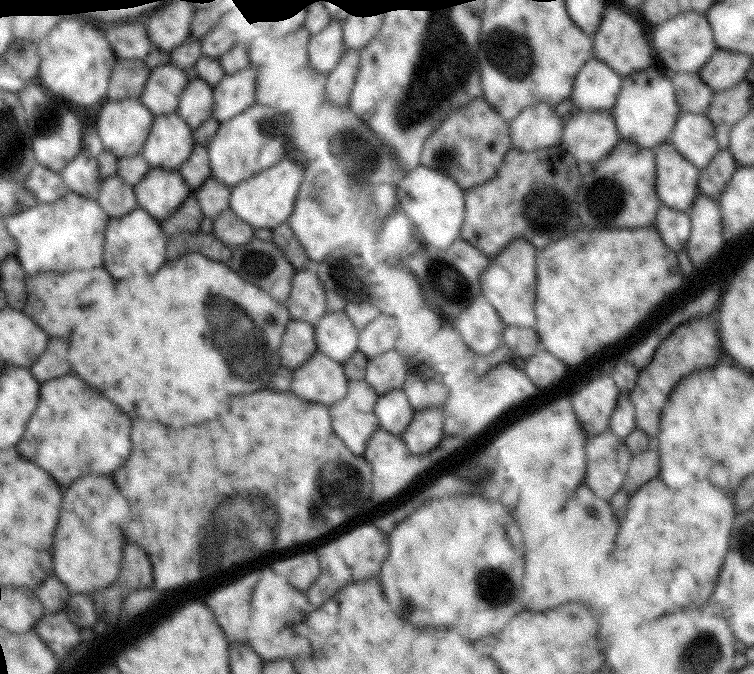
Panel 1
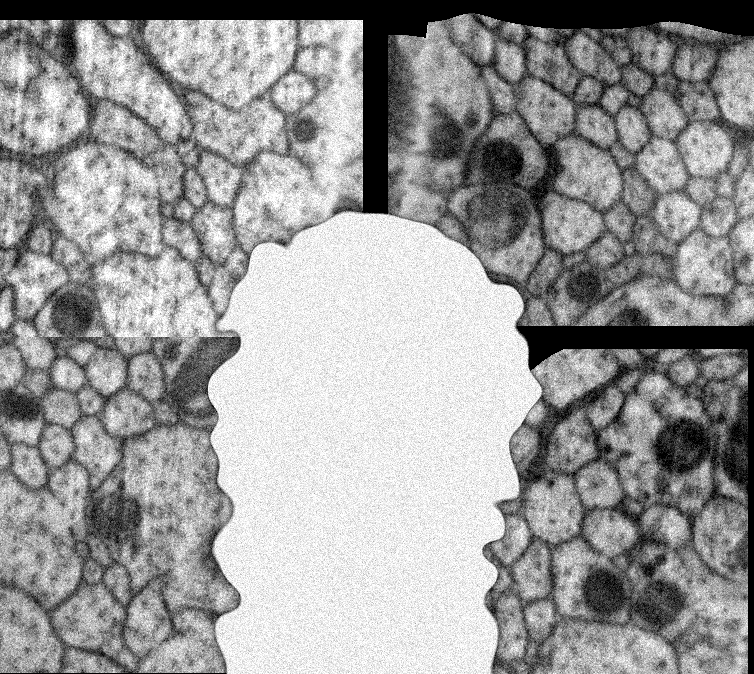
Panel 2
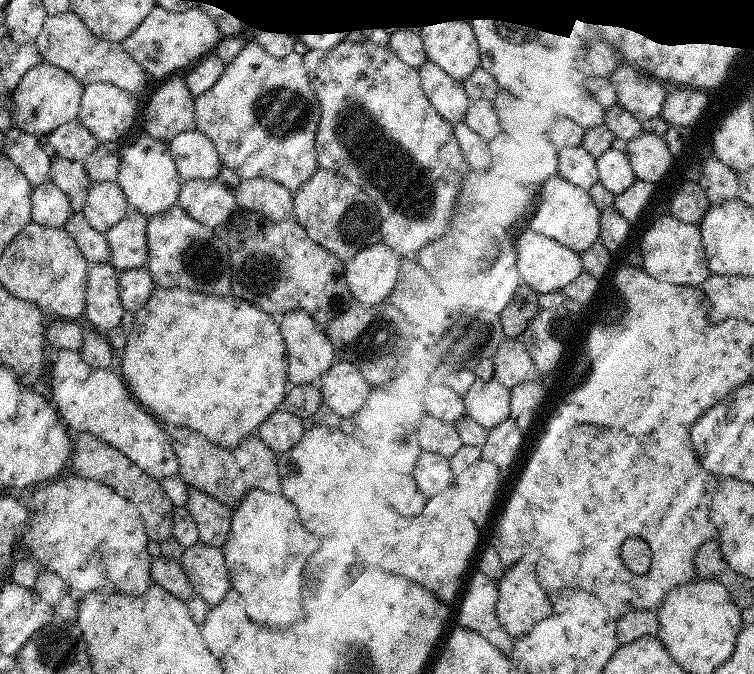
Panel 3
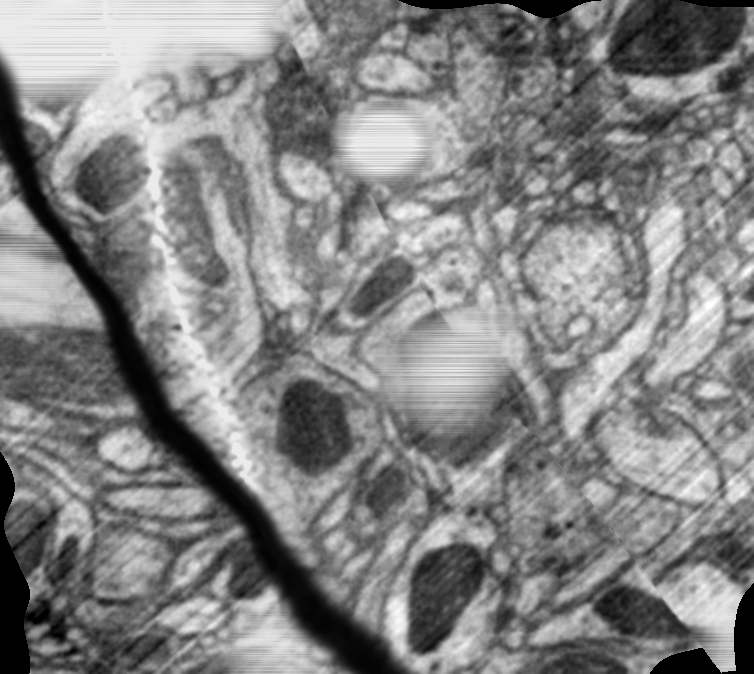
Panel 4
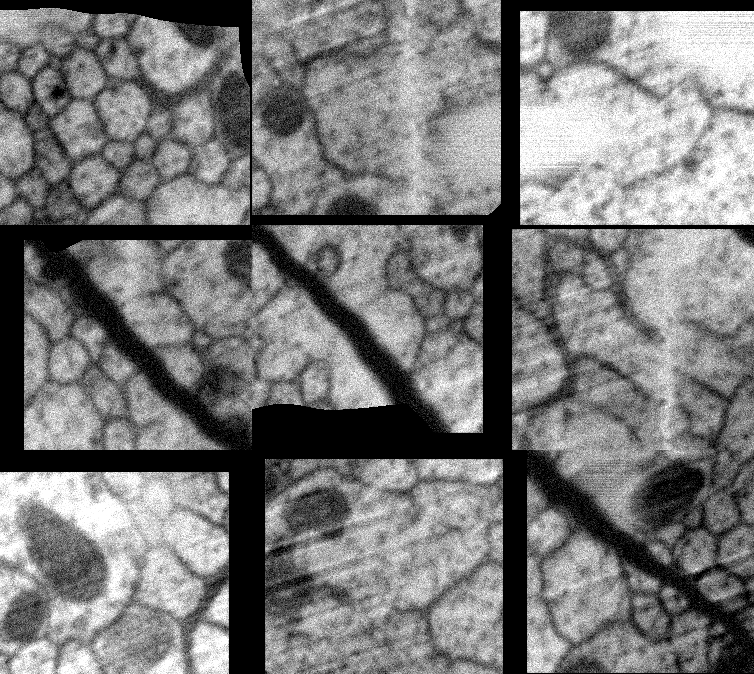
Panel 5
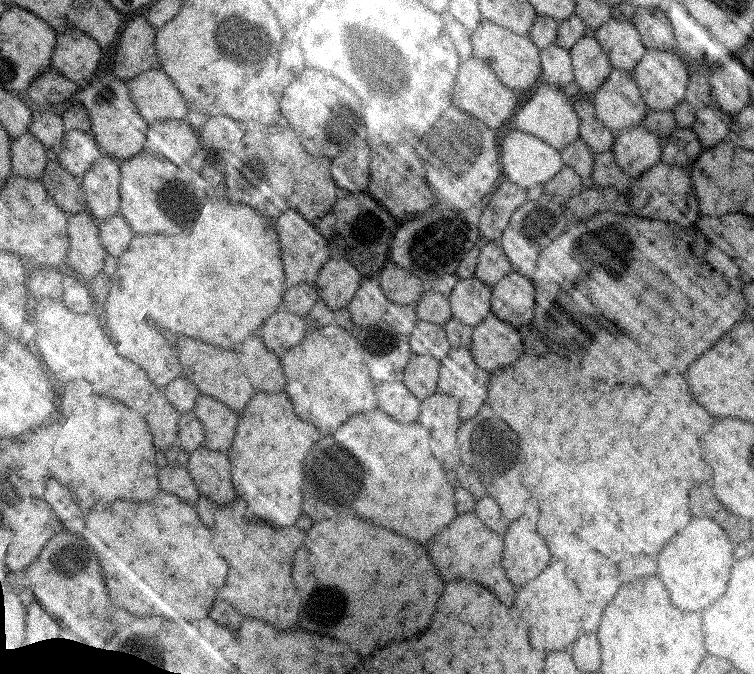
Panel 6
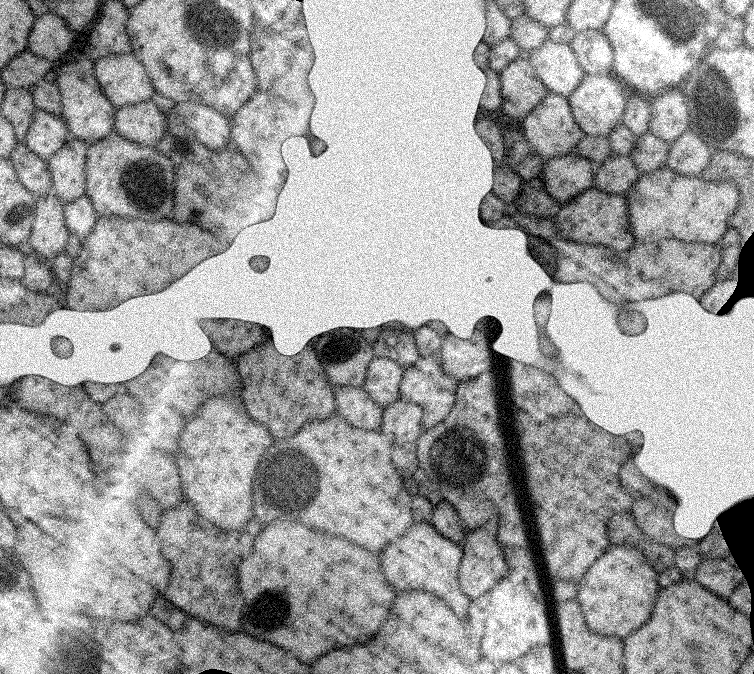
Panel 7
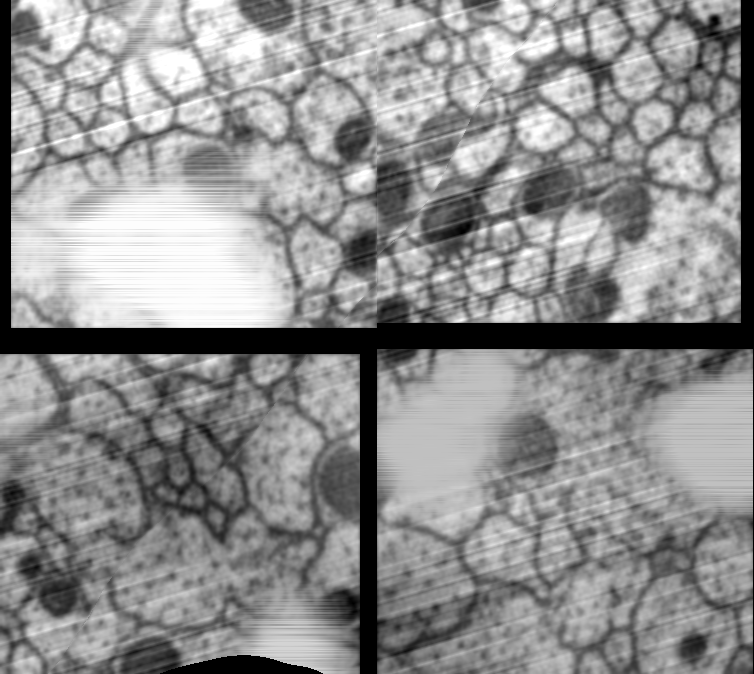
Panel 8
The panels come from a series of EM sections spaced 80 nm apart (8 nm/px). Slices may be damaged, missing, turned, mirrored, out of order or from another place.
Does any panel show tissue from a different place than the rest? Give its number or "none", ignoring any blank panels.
4

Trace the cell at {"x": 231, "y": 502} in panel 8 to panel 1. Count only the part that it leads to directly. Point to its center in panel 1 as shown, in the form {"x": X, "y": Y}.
{"x": 607, "y": 458}

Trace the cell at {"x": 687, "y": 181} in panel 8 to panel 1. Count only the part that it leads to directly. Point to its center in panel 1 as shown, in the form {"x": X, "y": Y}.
{"x": 133, "y": 245}

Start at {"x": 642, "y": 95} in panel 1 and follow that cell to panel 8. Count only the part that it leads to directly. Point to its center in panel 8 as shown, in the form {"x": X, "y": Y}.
{"x": 153, "y": 112}

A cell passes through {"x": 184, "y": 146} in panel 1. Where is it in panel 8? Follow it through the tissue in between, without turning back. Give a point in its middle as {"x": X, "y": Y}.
{"x": 636, "y": 75}

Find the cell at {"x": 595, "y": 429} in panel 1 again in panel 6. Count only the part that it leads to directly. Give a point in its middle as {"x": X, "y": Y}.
{"x": 221, "y": 423}

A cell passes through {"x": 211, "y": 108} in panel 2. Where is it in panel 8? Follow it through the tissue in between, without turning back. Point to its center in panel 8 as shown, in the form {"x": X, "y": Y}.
{"x": 229, "y": 412}

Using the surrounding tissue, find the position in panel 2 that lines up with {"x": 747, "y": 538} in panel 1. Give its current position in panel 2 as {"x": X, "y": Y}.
{"x": 77, "y": 307}

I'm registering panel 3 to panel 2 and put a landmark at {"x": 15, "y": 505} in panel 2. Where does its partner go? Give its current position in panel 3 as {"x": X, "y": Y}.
{"x": 386, "y": 530}

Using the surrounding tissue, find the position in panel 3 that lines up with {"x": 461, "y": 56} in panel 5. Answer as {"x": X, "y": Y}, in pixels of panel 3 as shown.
{"x": 237, "y": 637}

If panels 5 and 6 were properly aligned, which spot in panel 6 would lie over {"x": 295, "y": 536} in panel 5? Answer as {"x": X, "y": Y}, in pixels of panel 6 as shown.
{"x": 573, "y": 276}

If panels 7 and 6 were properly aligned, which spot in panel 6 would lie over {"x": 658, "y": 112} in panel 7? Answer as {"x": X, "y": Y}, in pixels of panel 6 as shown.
{"x": 723, "y": 87}

